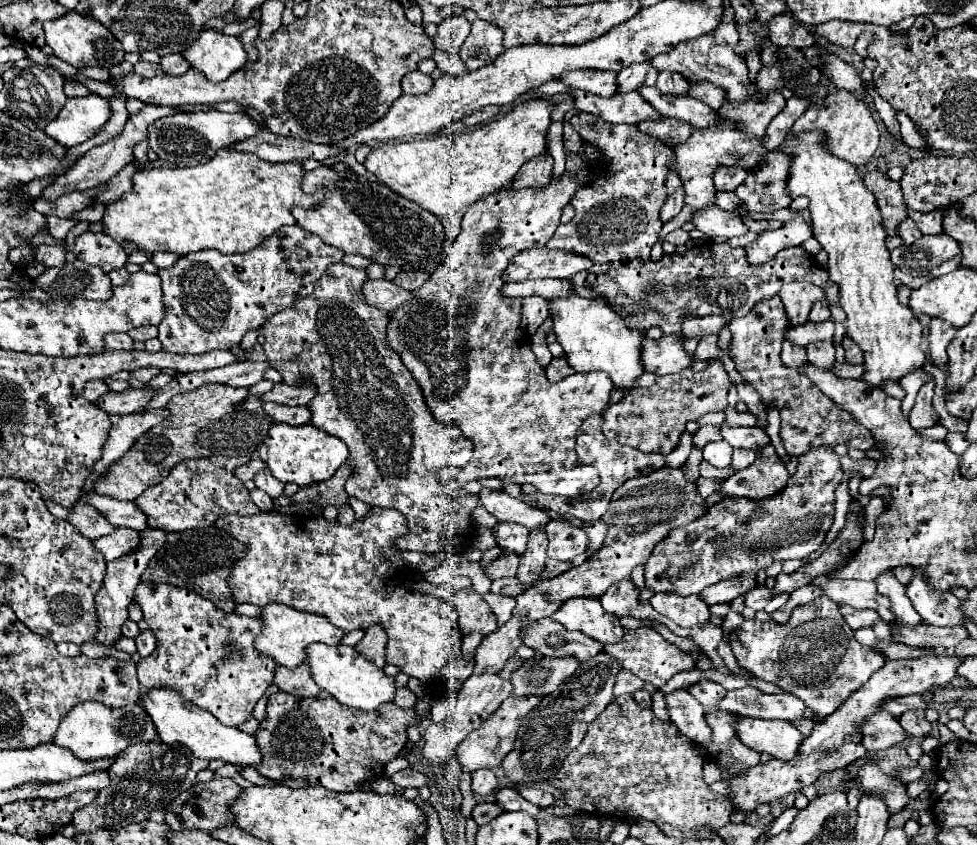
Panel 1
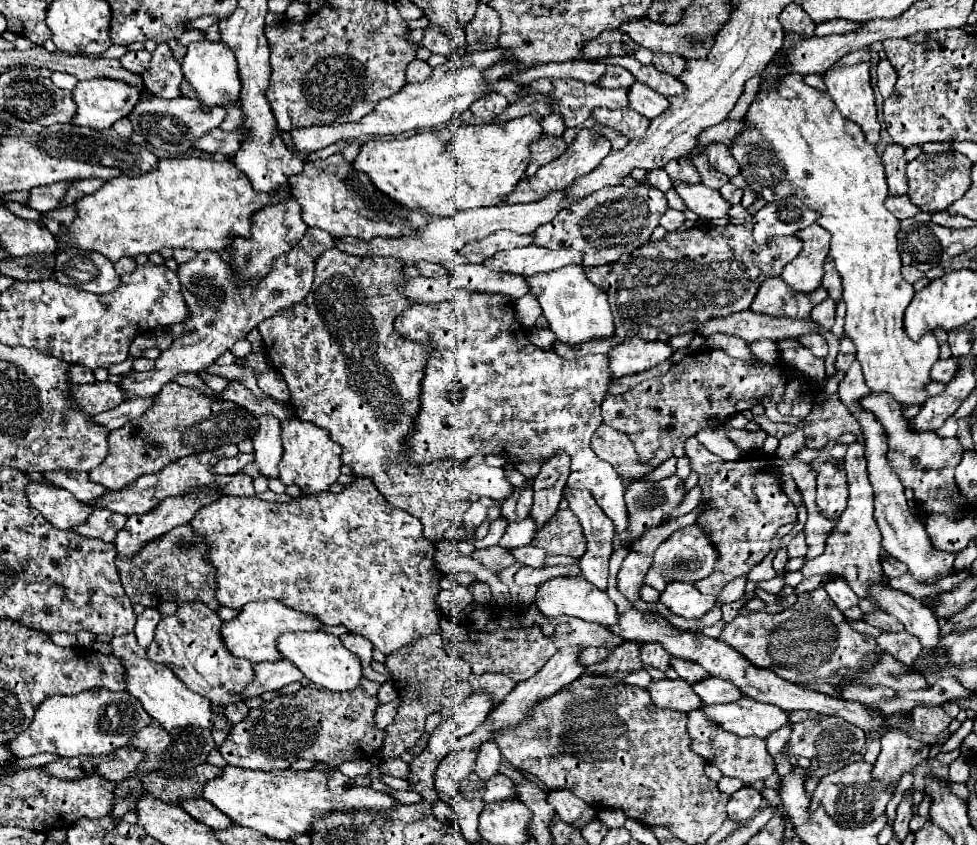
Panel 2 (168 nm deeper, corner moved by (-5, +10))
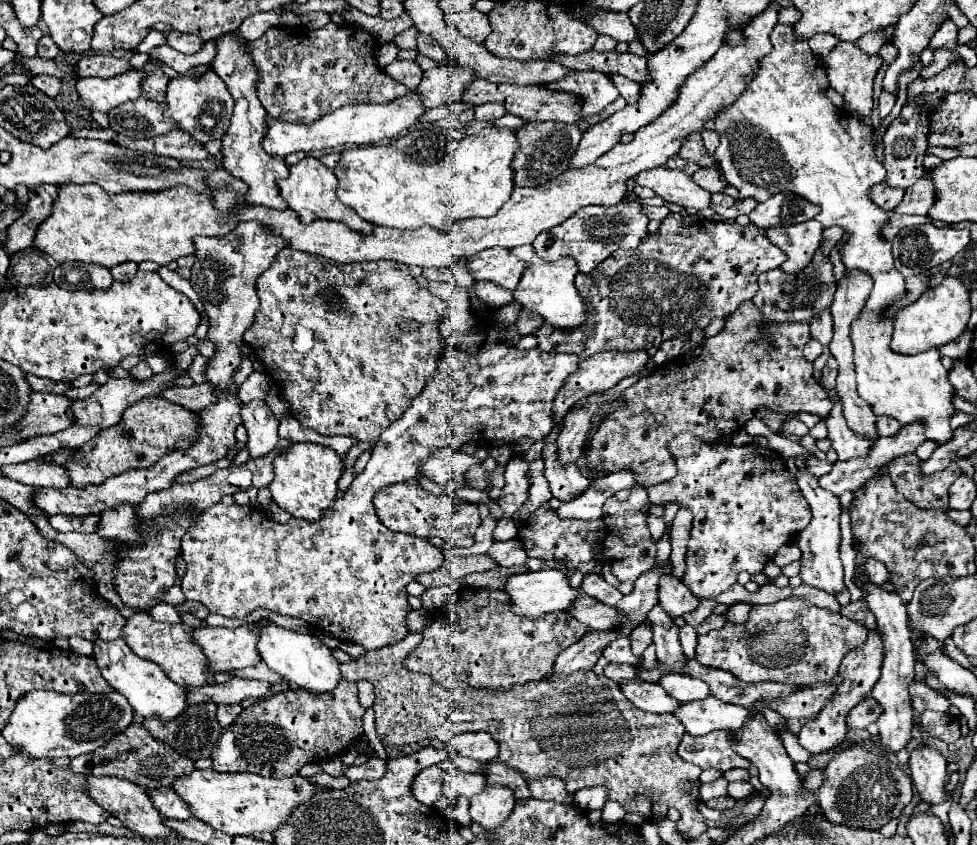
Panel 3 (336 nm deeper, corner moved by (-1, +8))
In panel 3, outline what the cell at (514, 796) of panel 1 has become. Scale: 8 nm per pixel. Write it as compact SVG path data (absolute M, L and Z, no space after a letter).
M456 771L454 775L444 775L444 793L452 799L456 795L474 797L482 793L486 787L486 777L480 773L462 773Z

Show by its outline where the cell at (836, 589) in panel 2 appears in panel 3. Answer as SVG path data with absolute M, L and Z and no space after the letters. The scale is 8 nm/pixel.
M798 473L798 487L812 509L812 521L810 521L810 525L806 525L800 531L800 537L798 537L798 547L802 551L802 569L800 569L802 583L822 589L832 595L842 593L842 591L846 591L846 585L844 585L844 569L842 569L842 561L840 561L840 553L838 553L840 513L842 513L840 501L830 491L820 489L818 479L810 473Z

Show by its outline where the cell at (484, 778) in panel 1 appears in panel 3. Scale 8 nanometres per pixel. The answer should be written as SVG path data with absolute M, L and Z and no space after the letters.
M462 733L450 743L462 757L472 757L490 763L498 757L498 743L488 733Z

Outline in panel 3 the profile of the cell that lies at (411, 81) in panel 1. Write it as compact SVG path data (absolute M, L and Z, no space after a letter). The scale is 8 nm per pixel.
M392 61L390 65L386 65L384 71L390 77L394 77L396 81L404 83L410 91L414 91L420 85L422 75L424 75L424 71L420 69L420 65L416 61Z

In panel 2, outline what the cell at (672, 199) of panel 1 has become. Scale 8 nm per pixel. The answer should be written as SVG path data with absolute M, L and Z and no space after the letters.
M678 159L678 161L670 161L666 167L666 173L672 177L672 179L678 179L678 181L686 181L686 183L700 183L700 173L698 169L692 165L690 159Z

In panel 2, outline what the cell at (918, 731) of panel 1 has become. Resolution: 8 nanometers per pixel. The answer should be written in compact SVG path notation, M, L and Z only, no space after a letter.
M916 707L912 711L912 723L916 731L928 735L940 735L948 731L952 717L942 707Z

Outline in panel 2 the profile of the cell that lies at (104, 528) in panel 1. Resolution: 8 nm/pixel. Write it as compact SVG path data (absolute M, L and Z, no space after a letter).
M30 483L26 487L26 497L34 509L38 509L50 525L56 529L72 529L90 517L92 507L80 503L66 493L66 489L58 489L46 483Z

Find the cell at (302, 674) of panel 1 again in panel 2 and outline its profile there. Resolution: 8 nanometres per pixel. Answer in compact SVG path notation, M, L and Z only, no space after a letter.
M286 659L274 663L258 663L254 667L254 673L256 675L252 683L248 683L246 689L242 691L242 699L256 697L266 691L278 691L290 683L302 681L302 673L298 673L298 669L294 669L294 665L290 665L290 661Z

